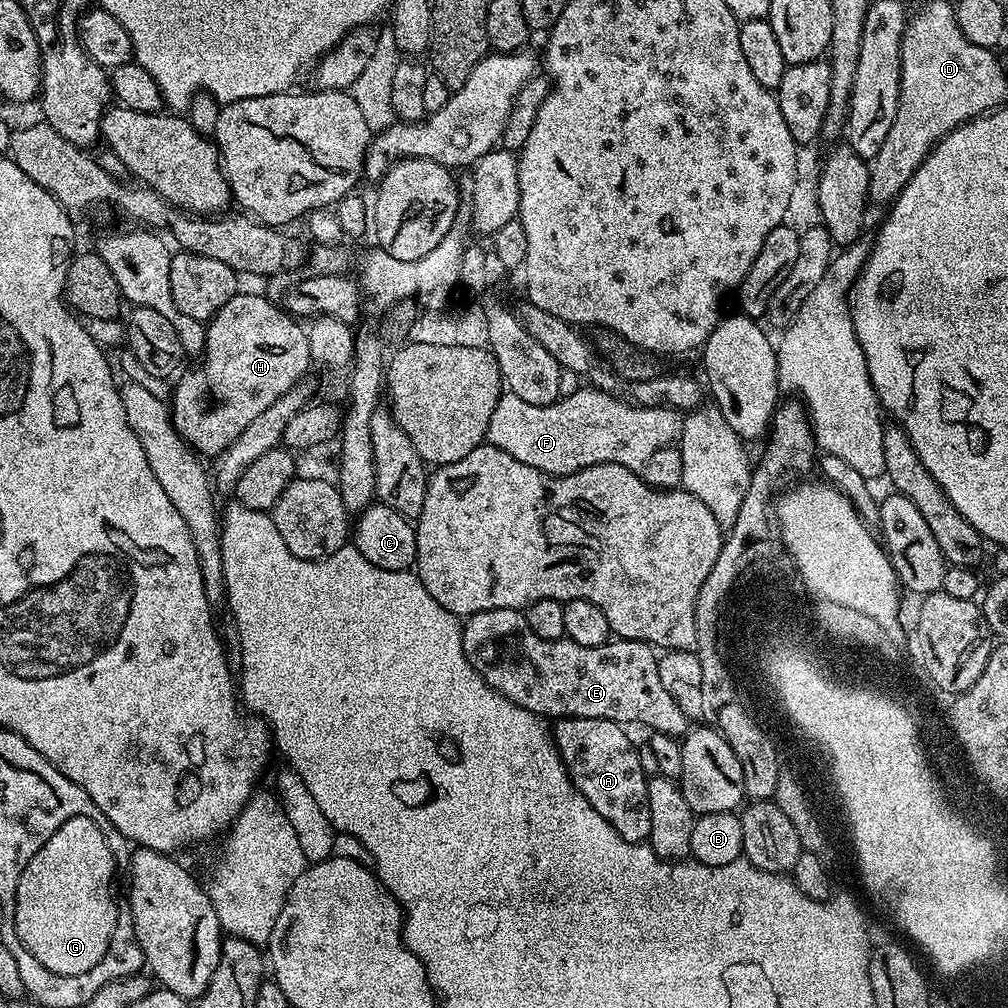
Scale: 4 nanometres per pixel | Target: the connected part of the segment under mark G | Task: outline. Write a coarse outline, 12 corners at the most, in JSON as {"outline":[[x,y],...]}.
{"outline":[[79,814],[21,867],[13,928],[54,974],[116,935],[116,861]]}

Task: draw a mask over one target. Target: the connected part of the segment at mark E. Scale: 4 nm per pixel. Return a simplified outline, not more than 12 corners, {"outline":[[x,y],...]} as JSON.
{"outline":[[515,608],[462,624],[470,666],[541,718],[683,737],[657,649],[538,638]]}

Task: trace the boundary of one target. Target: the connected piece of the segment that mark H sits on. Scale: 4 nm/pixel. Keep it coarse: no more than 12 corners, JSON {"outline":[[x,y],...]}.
{"outline":[[264,294],[207,321],[201,364],[175,381],[172,424],[219,457],[312,355]]}

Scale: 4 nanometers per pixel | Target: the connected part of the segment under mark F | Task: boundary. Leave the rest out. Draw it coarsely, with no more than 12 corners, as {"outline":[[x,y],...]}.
{"outline":[[581,386],[505,391],[487,443],[551,476],[643,470],[685,413]]}

